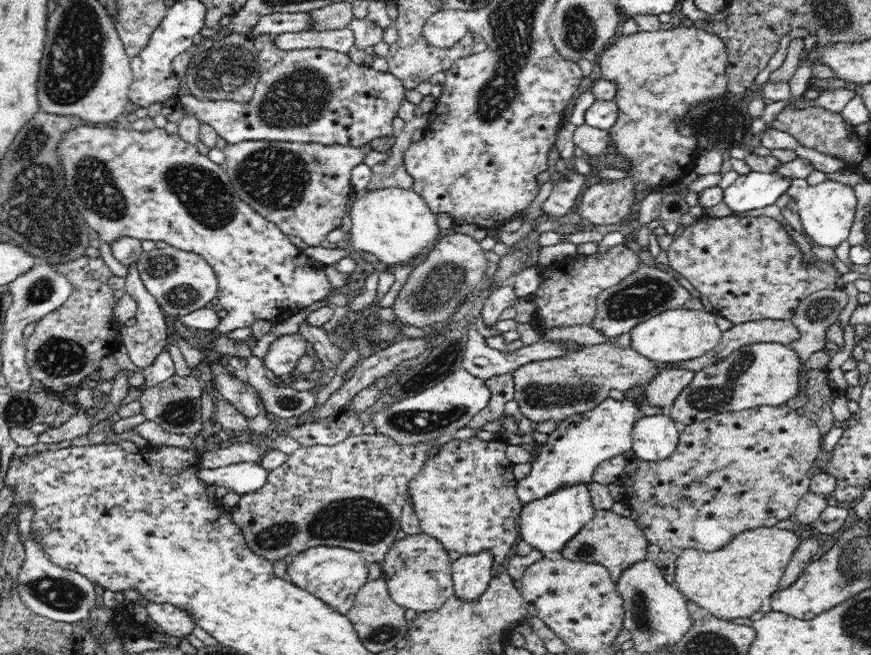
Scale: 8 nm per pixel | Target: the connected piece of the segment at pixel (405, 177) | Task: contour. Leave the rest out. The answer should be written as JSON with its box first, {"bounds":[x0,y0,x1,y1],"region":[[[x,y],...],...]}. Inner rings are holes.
{"bounds":[365,114,429,193],"region":[[[424,114],[421,118],[413,118],[396,133],[394,145],[389,150],[389,161],[371,167],[373,173],[371,182],[365,188],[366,193],[383,188],[411,188],[412,177],[404,170],[402,152],[410,146],[413,132],[417,128],[425,129],[428,120],[429,114]]]}

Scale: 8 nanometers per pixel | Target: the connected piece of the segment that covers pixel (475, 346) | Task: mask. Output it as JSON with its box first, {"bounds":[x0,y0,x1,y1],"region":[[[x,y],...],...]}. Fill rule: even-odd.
{"bounds":[463,322,566,381],"region":[[[474,322],[468,326],[468,342],[463,356],[463,369],[483,381],[491,376],[513,372],[522,364],[538,360],[548,360],[566,355],[560,343],[540,341],[509,351],[500,351],[486,345],[484,337],[476,331]]]}

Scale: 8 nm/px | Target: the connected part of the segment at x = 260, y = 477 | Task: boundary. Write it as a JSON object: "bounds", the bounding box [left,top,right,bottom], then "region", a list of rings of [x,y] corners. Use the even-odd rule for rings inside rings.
{"bounds":[200,460,270,510],"region":[[[260,460],[256,462],[238,462],[214,470],[203,468],[200,470],[200,479],[209,485],[230,489],[219,502],[226,510],[233,509],[244,494],[252,494],[262,490],[268,484],[270,471],[262,467]]]}

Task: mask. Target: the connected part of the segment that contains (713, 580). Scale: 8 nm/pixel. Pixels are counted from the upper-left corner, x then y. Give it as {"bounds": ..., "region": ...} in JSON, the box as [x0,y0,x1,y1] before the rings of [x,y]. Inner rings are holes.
{"bounds":[675,527,800,620],"region":[[[776,527],[746,530],[715,552],[692,548],[680,551],[675,561],[675,582],[686,600],[694,601],[710,615],[726,620],[750,619],[772,592],[780,590],[780,579],[800,544],[792,531]]]}

